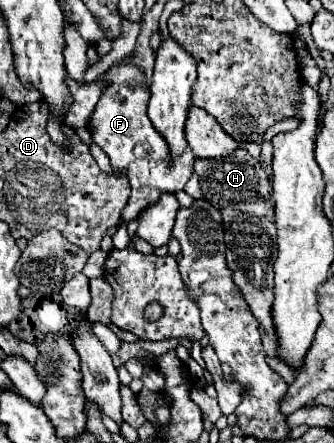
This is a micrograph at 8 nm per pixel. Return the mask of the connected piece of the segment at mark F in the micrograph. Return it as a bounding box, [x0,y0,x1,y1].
[89,63,195,223]

